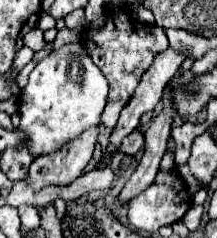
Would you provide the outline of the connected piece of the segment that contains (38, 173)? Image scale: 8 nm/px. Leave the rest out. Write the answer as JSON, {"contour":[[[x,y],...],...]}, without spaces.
{"contour":[[[99,129],[85,131],[79,139],[75,139],[75,143],[71,143],[71,147],[67,147],[67,151],[63,153],[59,151],[59,155],[45,155],[33,159],[25,183],[33,191],[41,191],[43,187],[49,185],[57,185],[57,187],[71,185],[77,177],[83,175],[85,167],[93,157],[97,133]]]}

